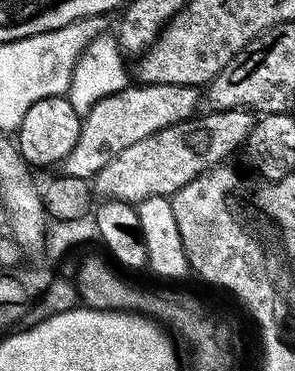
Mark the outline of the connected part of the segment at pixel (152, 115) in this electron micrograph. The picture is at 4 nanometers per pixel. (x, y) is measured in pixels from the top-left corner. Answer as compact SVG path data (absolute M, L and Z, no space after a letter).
M129 84L122 92L114 92L110 96L106 96L98 104L89 108L87 114L83 115L78 144L74 144L74 152L70 152L70 156L64 158L63 173L87 180L95 179L96 173L110 160L114 160L114 156L118 156L118 152L130 148L130 144L138 144L138 140L146 140L146 136L150 136L167 126L188 121L197 113L196 101L199 98L201 101L202 94L197 87L183 86L182 84L154 84L153 86Z

